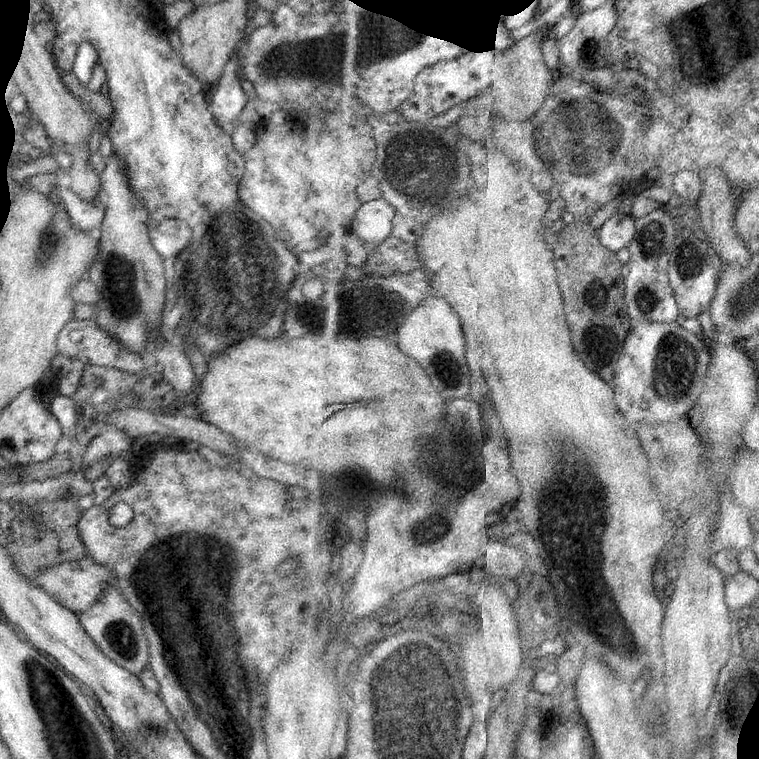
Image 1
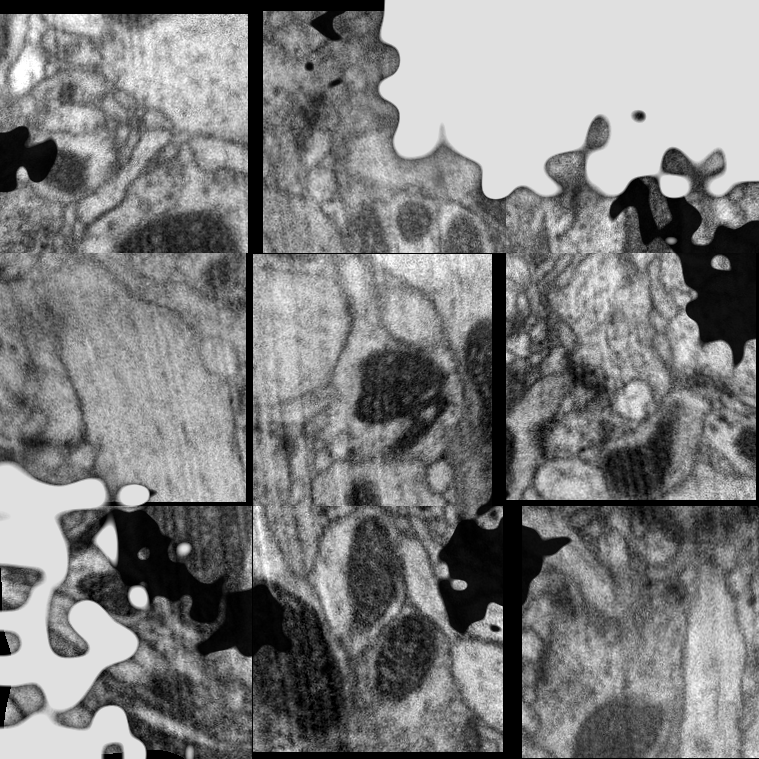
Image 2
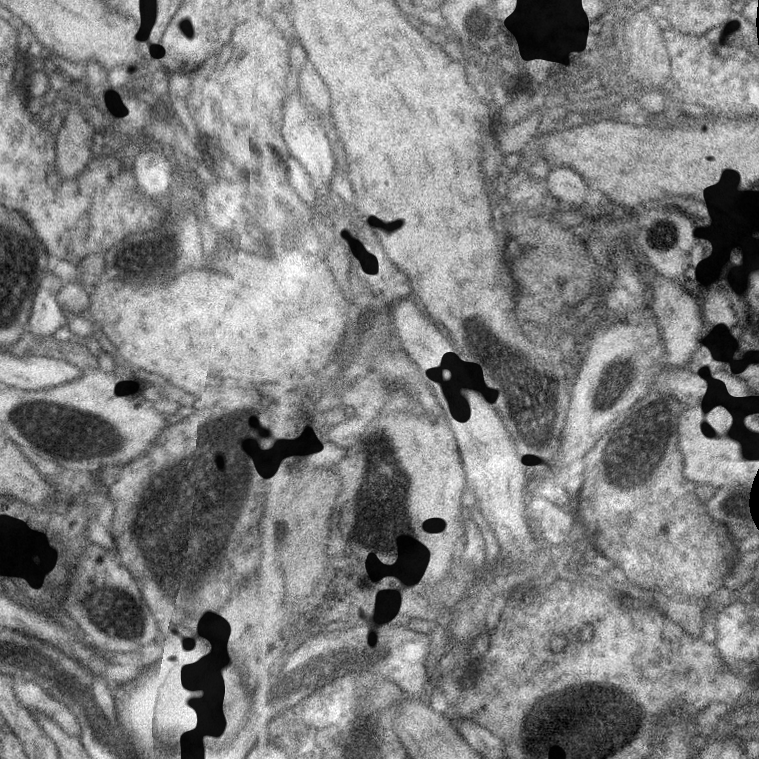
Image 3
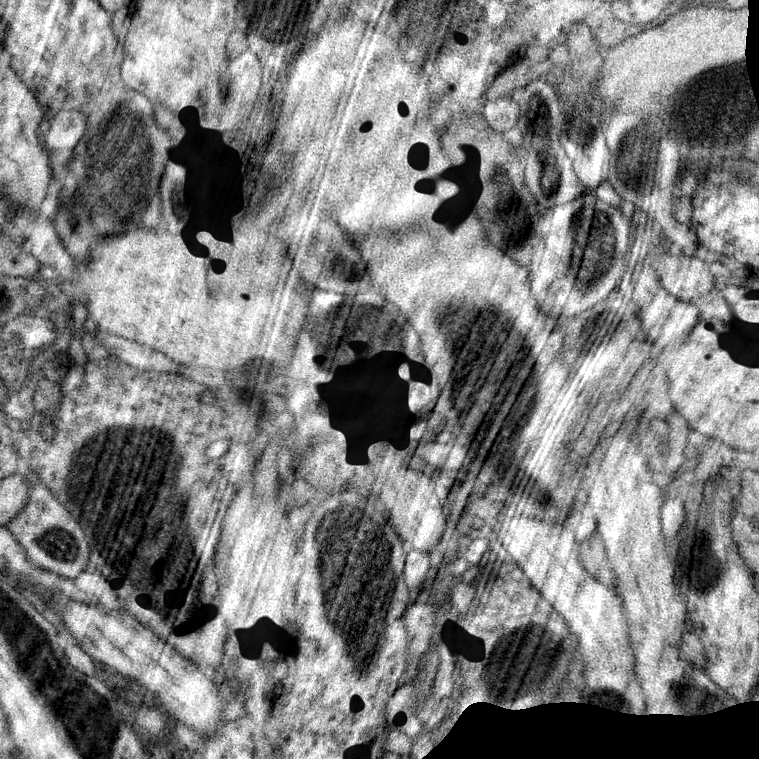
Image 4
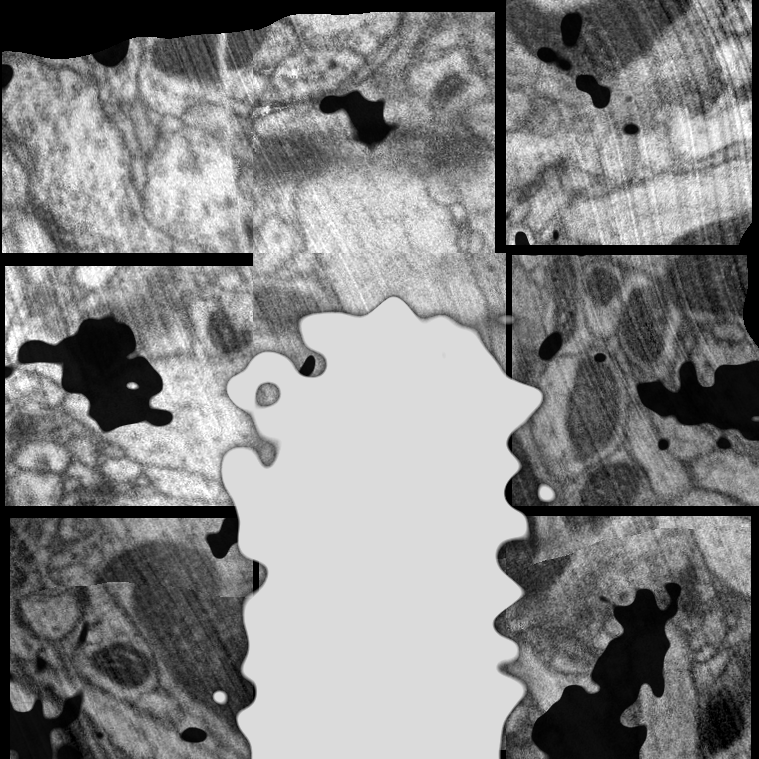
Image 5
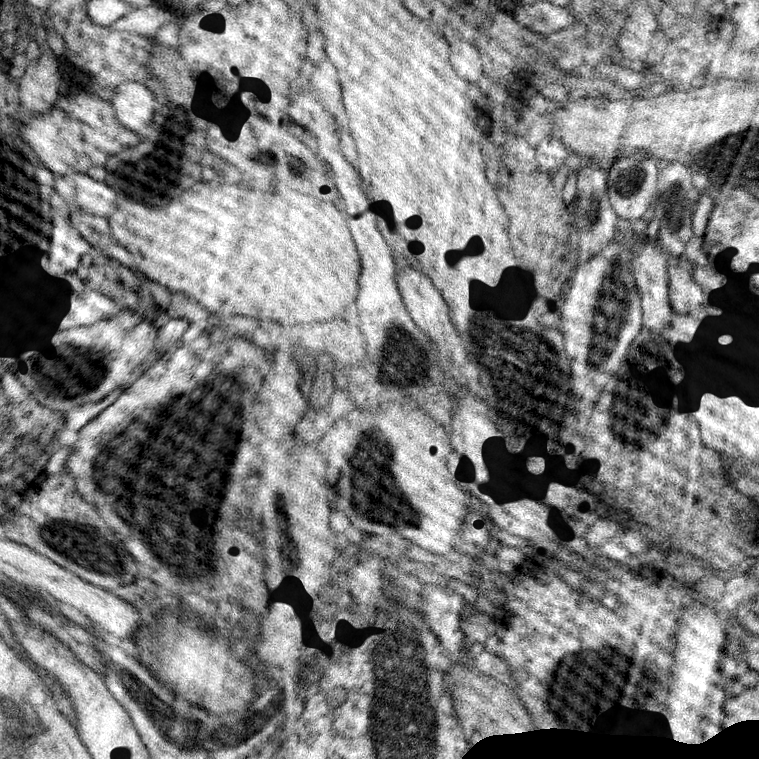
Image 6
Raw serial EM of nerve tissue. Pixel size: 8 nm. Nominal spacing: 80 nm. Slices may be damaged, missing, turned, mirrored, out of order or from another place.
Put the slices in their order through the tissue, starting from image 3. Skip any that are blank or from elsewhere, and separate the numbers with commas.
3, 6, 2, 5, 4, 1

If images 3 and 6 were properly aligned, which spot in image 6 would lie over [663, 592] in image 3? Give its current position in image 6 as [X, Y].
[694, 563]

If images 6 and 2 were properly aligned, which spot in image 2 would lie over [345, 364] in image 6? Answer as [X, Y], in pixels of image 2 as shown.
[328, 415]

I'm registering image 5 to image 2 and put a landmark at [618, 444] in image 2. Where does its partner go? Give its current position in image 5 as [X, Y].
[88, 310]

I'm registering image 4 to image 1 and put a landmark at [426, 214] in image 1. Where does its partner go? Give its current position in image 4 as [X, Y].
[288, 63]

